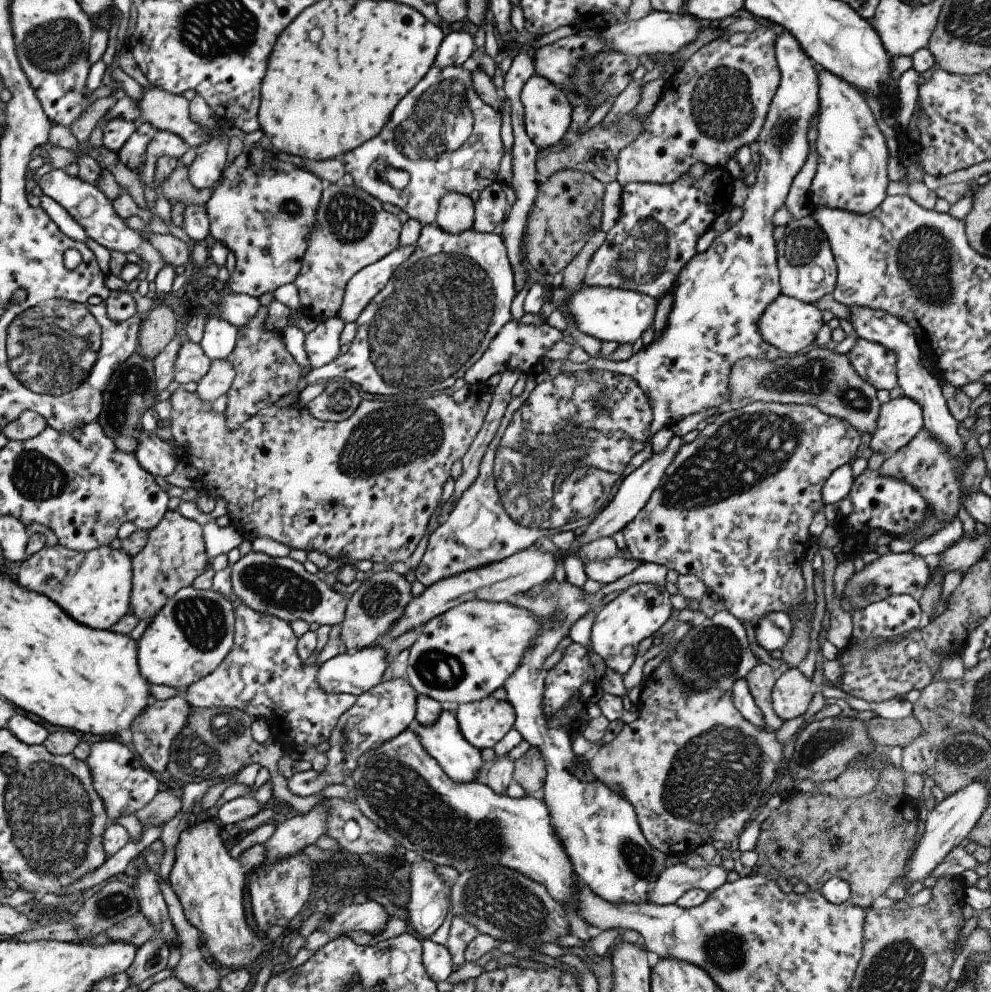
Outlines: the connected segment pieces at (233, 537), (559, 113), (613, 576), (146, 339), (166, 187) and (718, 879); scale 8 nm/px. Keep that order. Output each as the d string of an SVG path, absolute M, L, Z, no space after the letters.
M216 520L203 525L205 551L210 558L227 555L233 548L239 547L245 538L232 526L221 527Z
M534 73L522 87L520 100L525 112L525 131L530 140L541 150L563 140L572 122L572 105L567 94L547 78Z
M612 557L603 561L590 561L583 564L587 578L601 582L602 584L610 584L626 574L630 574L640 562L623 557Z
M164 303L154 306L141 322L138 352L148 360L154 360L175 337L180 323L170 306Z
M180 161L173 174L163 182L162 192L172 207L178 203L182 203L185 208L190 205L204 207L210 196L212 196L213 188L198 190L190 182L187 172L188 167Z
M676 863L666 867L648 891L649 902L655 905L674 904L690 889L702 889L708 894L726 883L728 871L722 866L708 865L702 869L692 869L686 863Z

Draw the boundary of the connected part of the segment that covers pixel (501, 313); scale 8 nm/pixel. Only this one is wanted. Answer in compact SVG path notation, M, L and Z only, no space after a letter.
M436 224L425 226L421 229L414 252L395 270L387 285L372 298L356 322L354 322L358 326L358 330L349 351L343 356L337 356L332 362L329 362L322 368L312 369L307 375L307 384L343 379L357 385L364 395L378 394L378 396L408 394L408 390L412 390L412 394L416 394L416 398L424 398L424 394L434 395L445 392L454 387L454 383L458 378L463 378L469 366L480 360L480 357L484 354L490 342L494 340L498 331L512 319L510 304L512 304L512 300L516 294L511 262L509 261L501 235L481 233L474 228L454 235L442 230Z

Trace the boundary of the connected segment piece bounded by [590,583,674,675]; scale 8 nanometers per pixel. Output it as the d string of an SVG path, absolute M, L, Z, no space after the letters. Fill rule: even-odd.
M652 583L634 585L627 590L621 591L619 596L605 605L594 619L591 629L590 647L594 653L602 657L607 664L616 672L625 675L638 653L638 646L645 638L652 638L670 616L673 606L671 595L668 590L654 586ZM660 596L660 604L654 604Z

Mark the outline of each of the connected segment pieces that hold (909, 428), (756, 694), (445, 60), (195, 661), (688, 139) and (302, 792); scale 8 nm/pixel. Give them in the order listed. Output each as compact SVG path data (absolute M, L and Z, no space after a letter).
M906 395L881 403L869 447L890 456L912 440L923 426L922 407Z
M760 662L745 676L755 703L762 711L766 729L770 729L774 732L785 722L784 719L781 719L776 714L771 701L771 694L775 680L777 679L777 674L778 672L774 671L767 662Z
M453 31L444 37L437 50L434 65L441 69L446 67L462 67L472 56L477 47L472 35L466 32Z
M190 585L178 590L162 610L150 620L148 628L137 640L137 659L140 674L150 684L164 684L185 690L200 678L208 676L232 650L235 632L235 607L233 598L227 598L218 591L198 589Z
M762 23L760 29L751 33L734 33L724 34L707 45L701 46L688 60L685 65L680 69L680 78L673 77L670 80L663 82L663 87L660 95L660 100L656 103L654 110L646 116L641 124L641 133L638 138L634 139L627 147L624 147L619 154L617 163L617 181L621 185L630 183L658 183L658 184L672 184L677 178L684 176L690 170L690 166L696 162L704 162L710 167L726 165L729 158L736 154L736 151L744 145L752 144L758 140L759 134L764 124L766 115L768 114L770 105L773 101L773 96L776 94L777 88L780 86L781 72L778 68L778 63L775 57L775 40L777 37L778 28L774 25Z
M406 678L380 681L364 694L358 695L356 702L340 716L327 740L330 748L326 752L328 762L323 771L314 771L312 768L294 770L292 777L287 780L288 788L298 796L310 796L320 794L326 786L344 784L346 778L353 776L362 754L380 748L410 726L417 711L418 695Z

